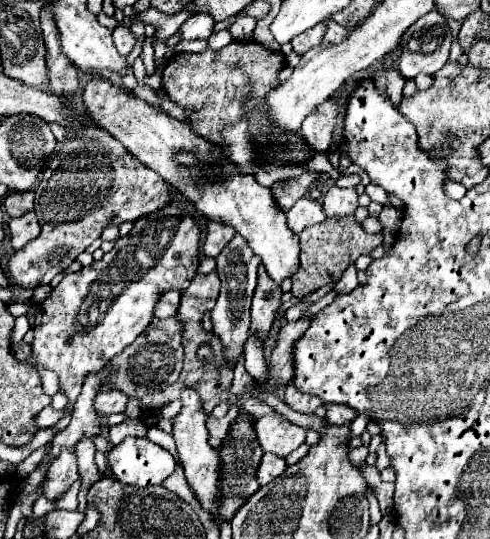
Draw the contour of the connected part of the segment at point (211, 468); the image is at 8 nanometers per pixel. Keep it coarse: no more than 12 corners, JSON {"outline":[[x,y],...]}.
{"outline":[[184,387],[172,419],[178,455],[202,509],[214,517],[218,453],[208,415]]}

